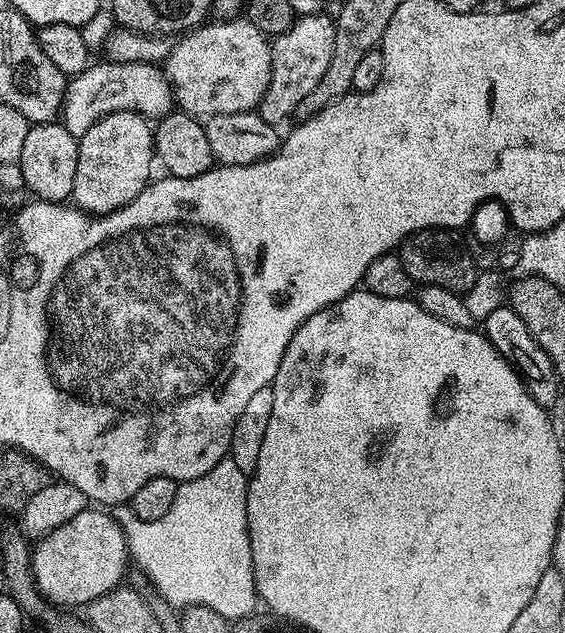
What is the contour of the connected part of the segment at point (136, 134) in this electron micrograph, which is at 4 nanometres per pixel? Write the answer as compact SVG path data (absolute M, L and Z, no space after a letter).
M135 110L108 114L78 141L78 172L74 172L71 201L85 214L108 214L130 204L147 188L153 177L154 130L144 115Z

